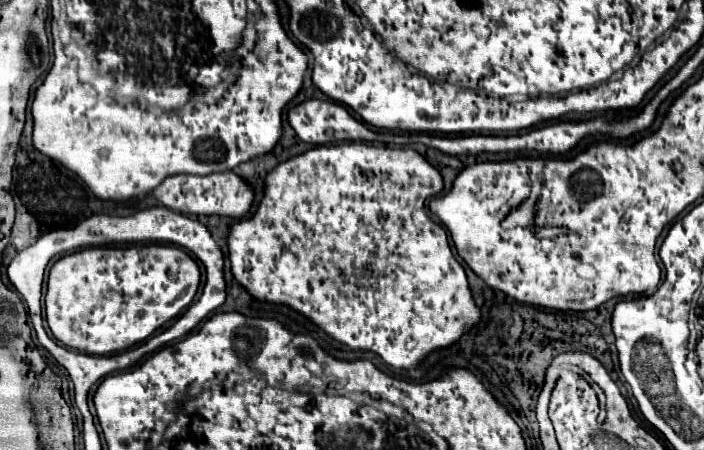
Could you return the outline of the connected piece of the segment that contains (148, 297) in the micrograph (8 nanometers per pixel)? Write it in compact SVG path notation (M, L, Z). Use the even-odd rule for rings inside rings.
M140 244L140 246L128 246L128 248L107 248L107 247L91 247L83 248L79 251L72 252L62 256L60 260L54 262L54 266L50 268L50 276L48 276L48 290L46 290L46 320L48 326L54 334L56 340L60 340L62 344L76 348L78 352L88 352L88 354L112 354L118 350L126 350L132 348L134 344L144 342L148 336L152 336L162 324L166 324L168 320L176 318L184 308L188 308L188 304L194 300L196 292L200 286L200 268L198 264L180 248L176 246L160 246L160 244ZM156 306L156 320L138 320L138 314L152 314Z

